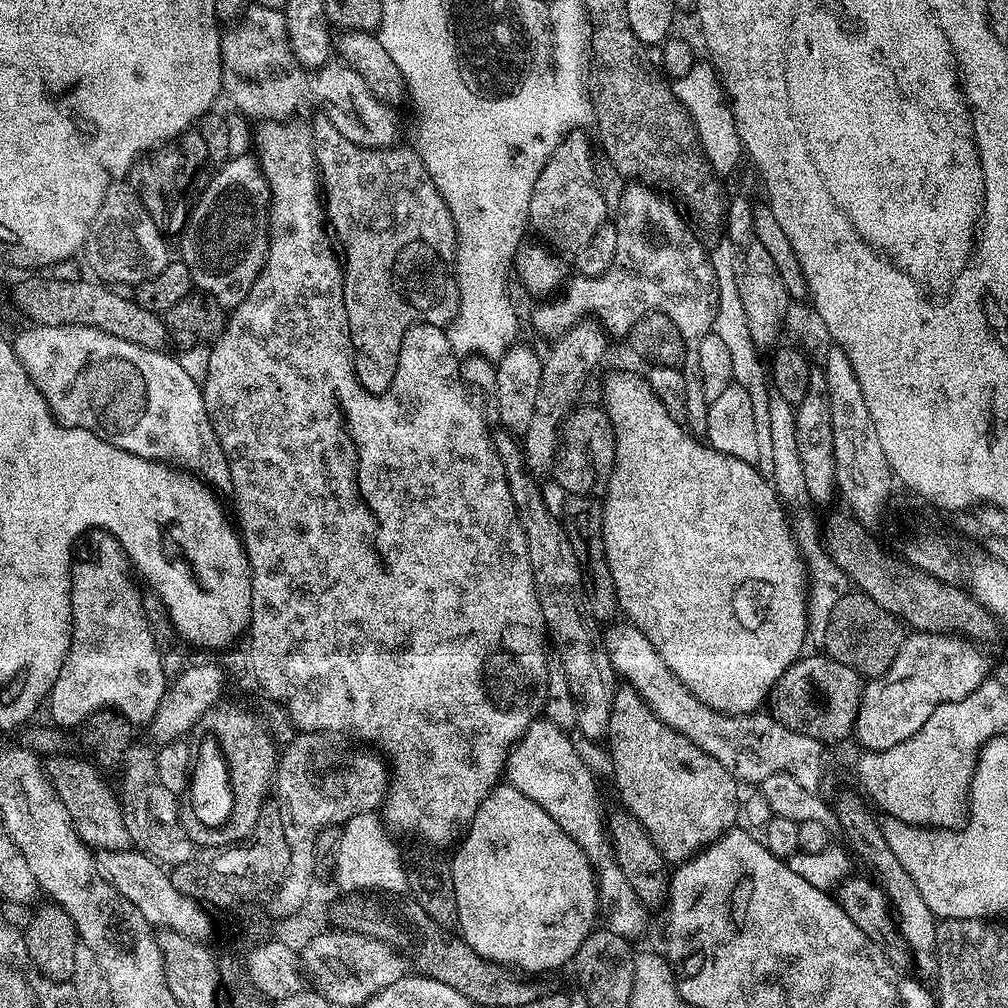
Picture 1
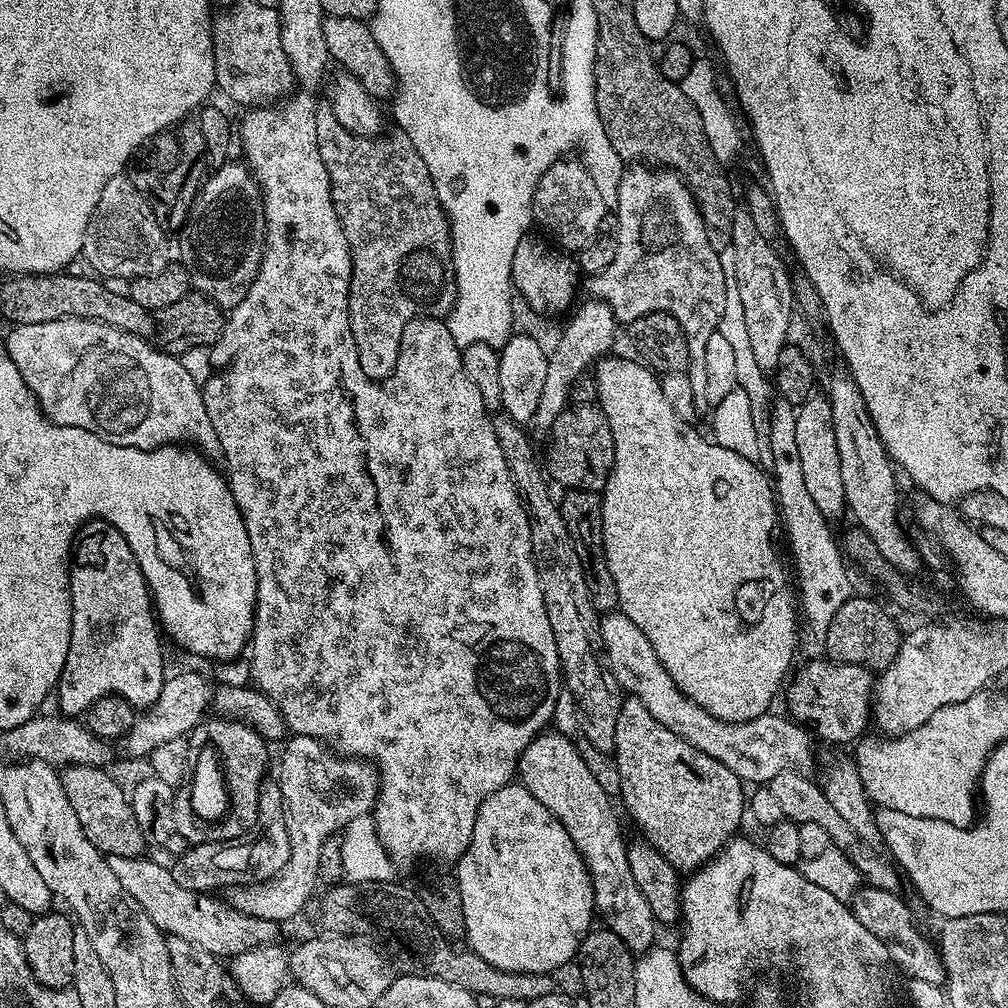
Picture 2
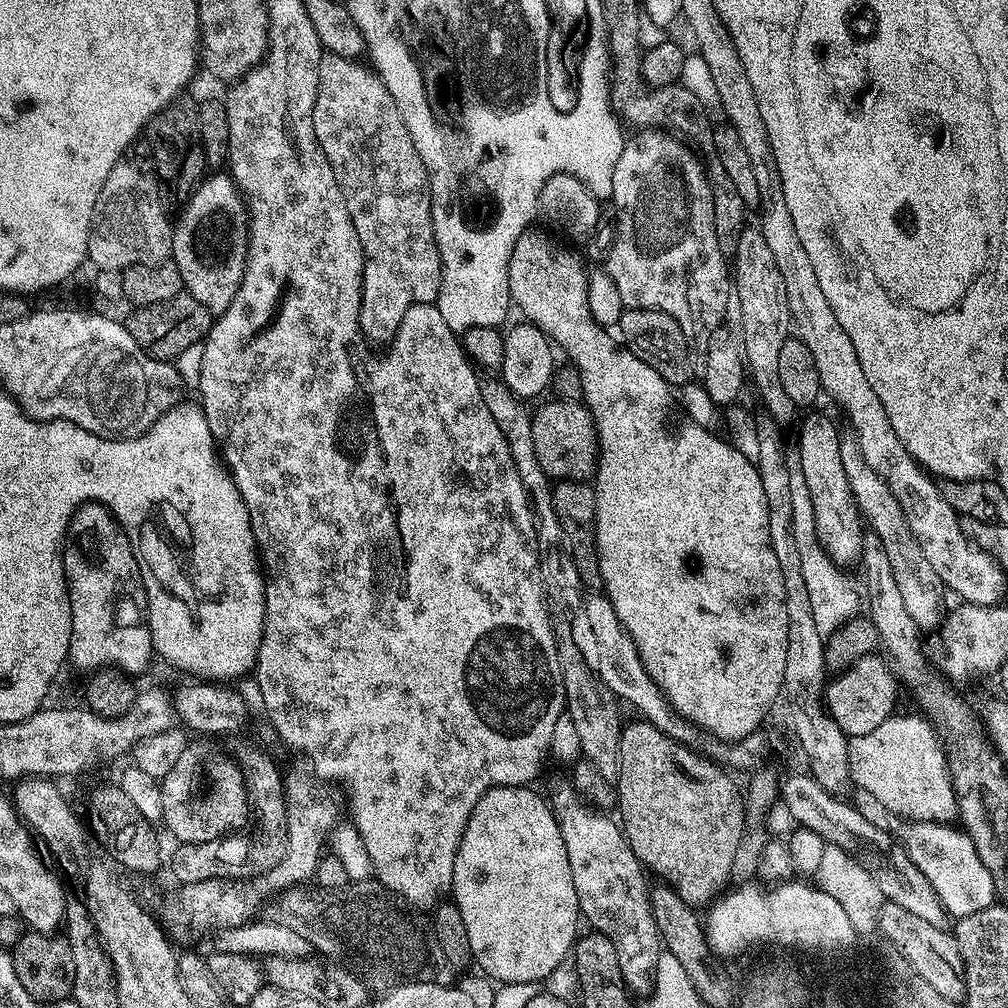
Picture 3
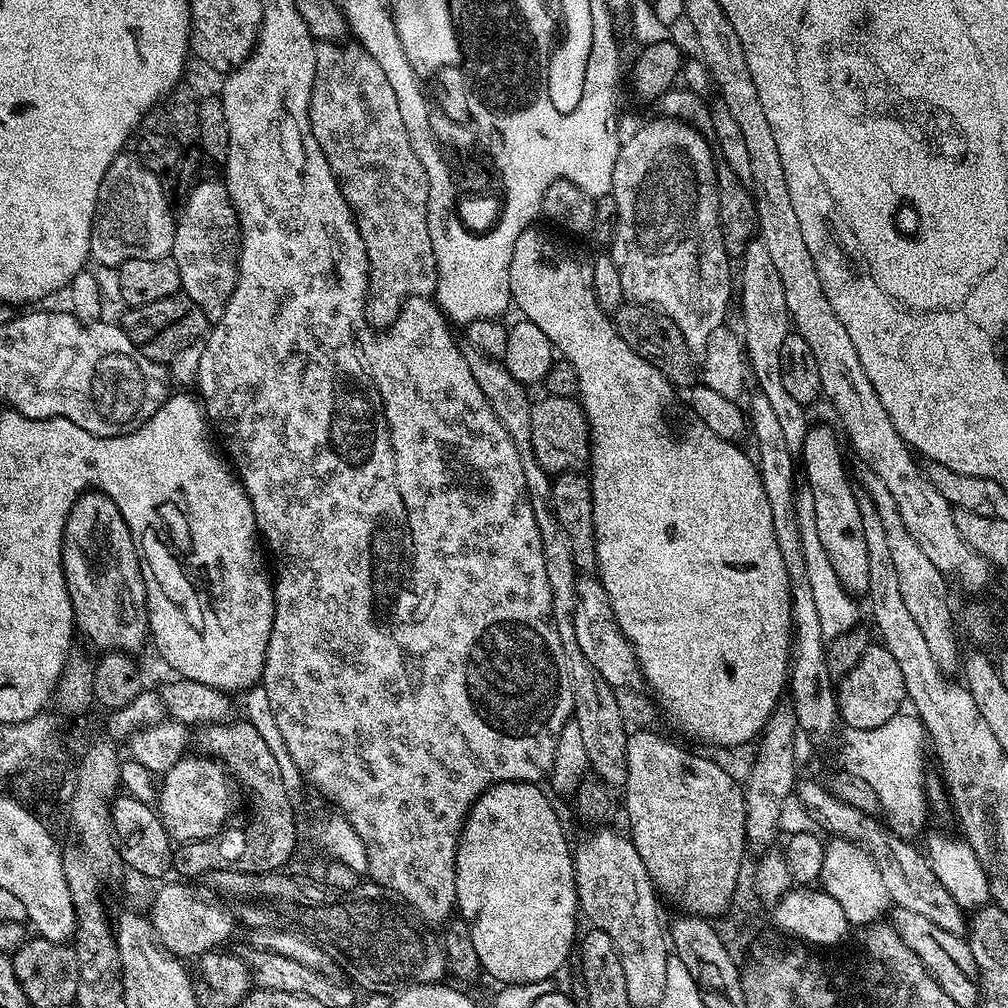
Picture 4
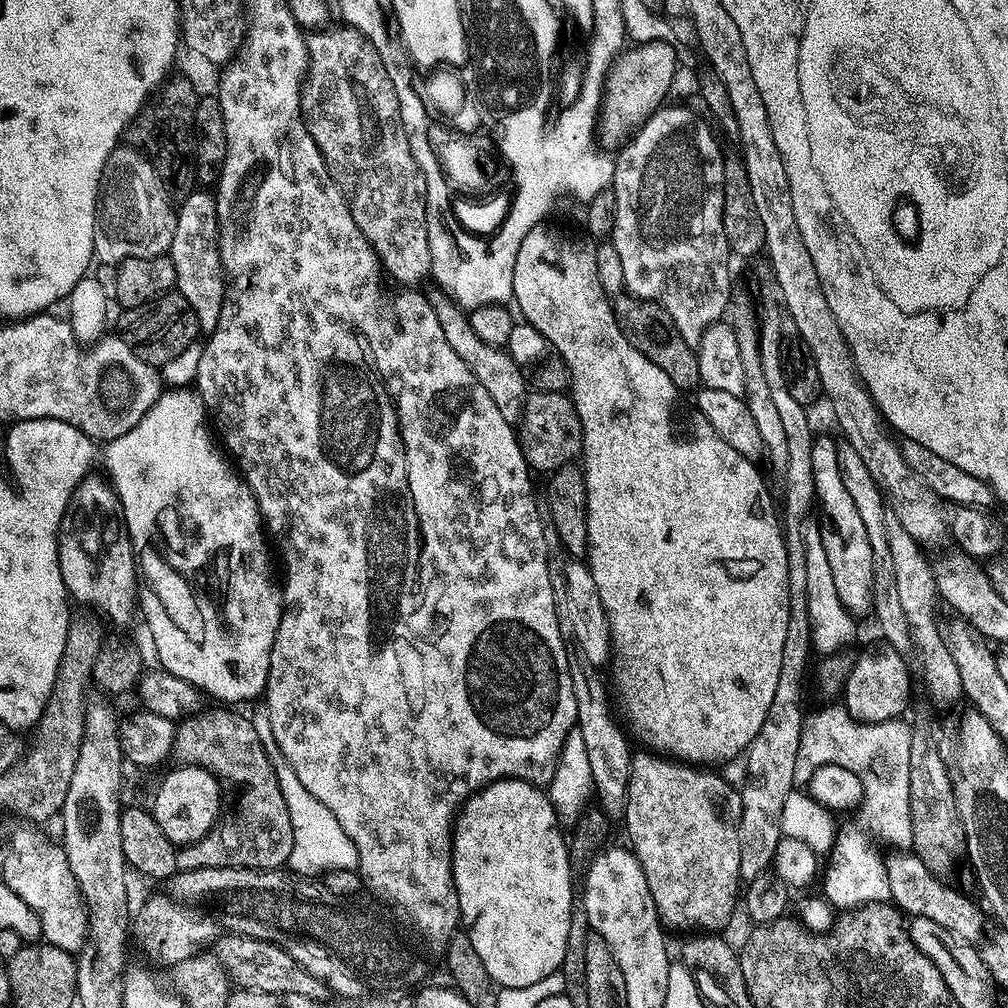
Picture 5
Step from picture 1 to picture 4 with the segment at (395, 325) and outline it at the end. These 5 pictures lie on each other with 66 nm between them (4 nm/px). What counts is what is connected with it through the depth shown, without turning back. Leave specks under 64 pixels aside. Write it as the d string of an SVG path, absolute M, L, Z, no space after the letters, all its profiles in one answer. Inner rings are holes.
M336 42L316 45L316 77L308 107L308 117L314 138L326 154L326 162L340 184L342 194L356 219L362 242L368 255L368 291L370 299L366 309L368 323L373 329L388 330L400 316L400 307L411 296L431 297L438 283L434 246L430 242L428 225L428 199L430 186L426 170L414 154L410 134L394 98L394 86L386 78L382 66L359 43L345 43L344 49Z

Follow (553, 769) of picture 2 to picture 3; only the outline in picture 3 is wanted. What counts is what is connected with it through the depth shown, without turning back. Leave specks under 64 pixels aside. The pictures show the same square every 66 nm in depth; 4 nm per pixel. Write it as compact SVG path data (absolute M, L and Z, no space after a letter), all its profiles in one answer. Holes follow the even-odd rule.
M560 784L553 790L550 795L550 807L554 818L558 822L558 826L562 830L562 842L566 842L566 858L570 866L570 874L574 878L574 890L578 894L578 906L580 907L580 915L585 921L592 923L591 927L595 931L601 932L602 935L608 936L614 942L614 950L618 950L618 966L622 966L622 978L629 989L636 990L636 988L647 989L652 981L652 977L656 971L656 963L662 951L662 941L660 938L660 931L656 929L654 922L654 914L650 910L650 902L648 901L649 883L644 882L645 871L642 869L640 860L634 854L634 850L628 845L627 838L624 837L621 825L615 819L611 820L608 816L603 816L596 808L591 808L574 789L568 784Z

